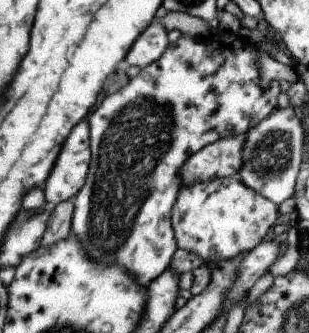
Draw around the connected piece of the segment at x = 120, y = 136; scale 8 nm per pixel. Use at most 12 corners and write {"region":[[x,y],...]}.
{"region":[[181,35],[88,115],[71,232],[144,288],[180,167],[276,109],[252,43]]}

